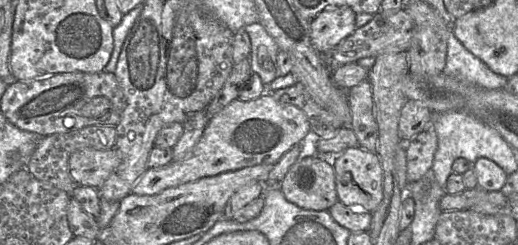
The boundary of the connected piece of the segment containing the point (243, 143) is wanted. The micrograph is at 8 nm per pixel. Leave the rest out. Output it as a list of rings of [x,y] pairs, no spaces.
[[[264,93],[250,101],[237,98],[209,120],[190,154],[166,166],[149,168],[136,182],[132,193],[152,196],[167,188],[201,178],[255,165],[275,165],[294,145],[310,141],[311,136],[310,123],[305,113],[292,104],[280,103],[272,93]]]

